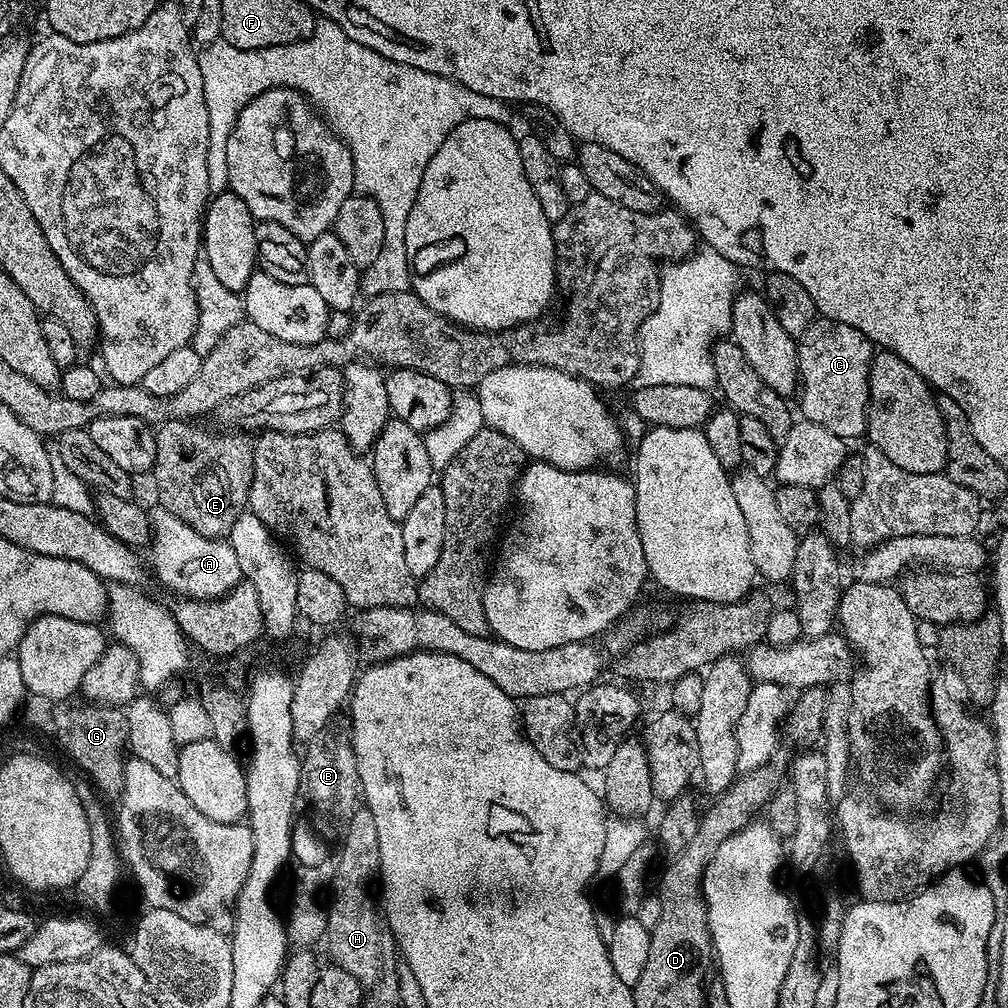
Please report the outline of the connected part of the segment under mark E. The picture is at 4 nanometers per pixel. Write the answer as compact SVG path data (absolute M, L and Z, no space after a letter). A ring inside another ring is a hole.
M168 420L155 429L156 457L150 473L150 479L156 483L156 492L160 495L159 507L170 510L194 530L203 536L227 537L228 532L238 522L238 518L248 508L248 495L254 474L254 443L251 435L240 430L220 430L211 432L203 428L203 423L186 420Z

